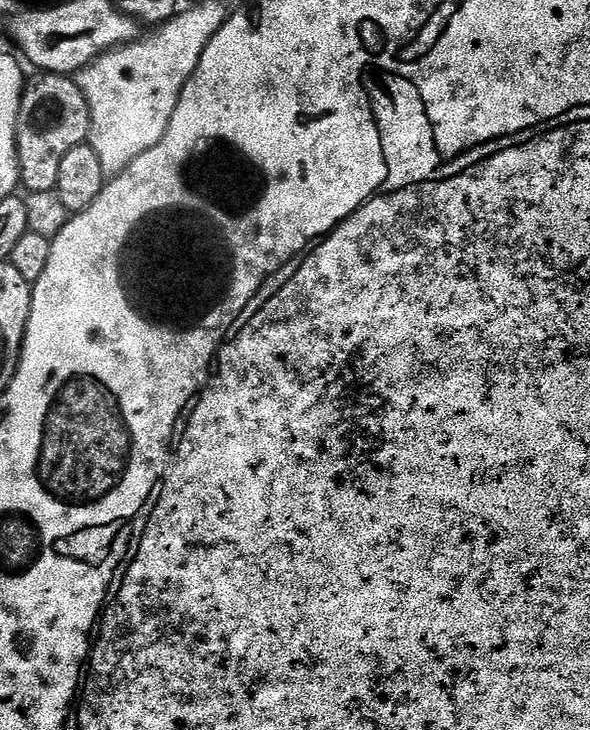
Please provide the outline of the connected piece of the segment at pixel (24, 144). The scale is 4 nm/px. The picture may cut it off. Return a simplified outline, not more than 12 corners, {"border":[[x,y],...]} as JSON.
{"border":[[75,79],[27,81],[16,127],[25,193],[53,191],[62,158],[85,143]]}

